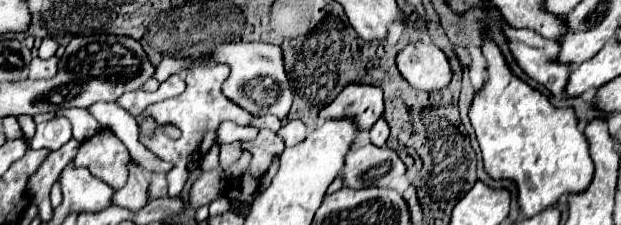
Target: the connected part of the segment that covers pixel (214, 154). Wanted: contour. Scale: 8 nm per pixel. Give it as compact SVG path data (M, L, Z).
M212 146L212 148L208 150L208 154L206 154L206 156L202 158L202 162L200 162L200 168L202 168L204 172L220 168L220 146Z

